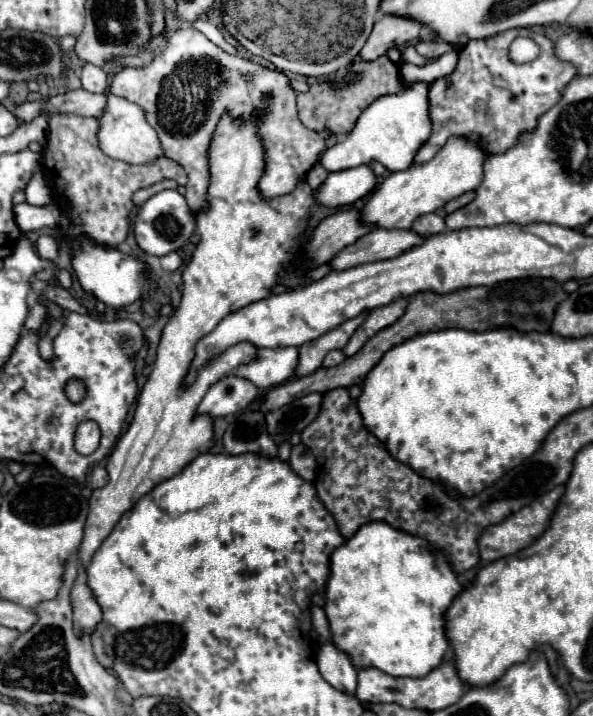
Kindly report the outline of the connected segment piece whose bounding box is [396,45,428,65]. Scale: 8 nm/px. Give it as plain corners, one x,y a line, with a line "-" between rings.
408,45
408,47
404,47
402,49
402,55
400,55
400,61
396,63
396,65
404,65
404,63
414,63
414,65
424,65
424,63
428,63
424,57
420,57
418,53
416,53
416,49
412,47
412,45

